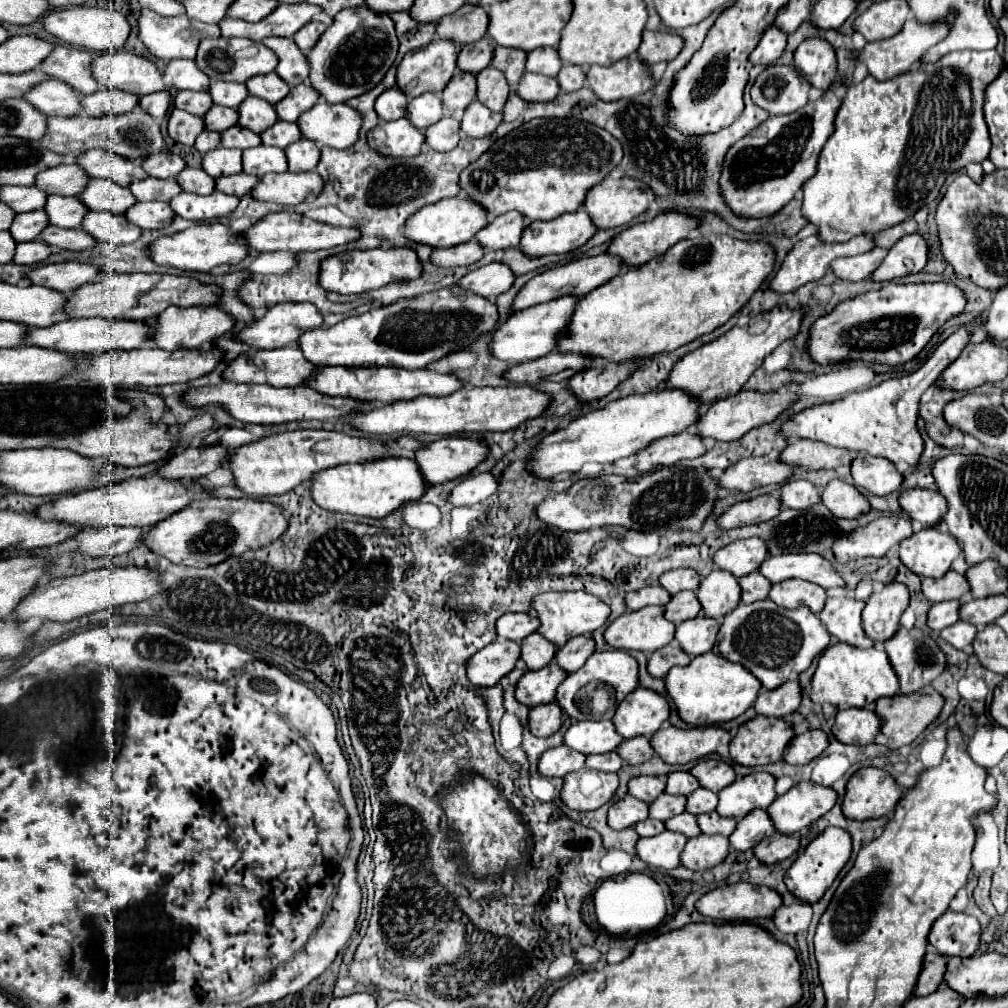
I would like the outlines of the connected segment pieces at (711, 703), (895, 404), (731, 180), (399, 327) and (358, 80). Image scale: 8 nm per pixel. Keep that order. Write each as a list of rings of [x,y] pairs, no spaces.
[[[714,652],[692,658],[688,666],[672,668],[664,676],[664,682],[668,696],[676,704],[678,716],[692,726],[724,724],[738,718],[742,712],[752,708],[762,686],[742,664],[732,664]]]
[[[980,314],[968,326],[960,326],[950,338],[946,338],[936,348],[936,352],[930,356],[930,360],[926,364],[922,364],[916,372],[902,376],[902,378],[884,380],[878,386],[864,390],[864,392],[852,392],[852,394],[844,396],[844,400],[840,398],[830,404],[804,408],[798,414],[790,414],[788,420],[780,428],[780,434],[786,438],[798,436],[798,438],[806,438],[806,440],[824,442],[824,444],[830,444],[836,448],[846,448],[856,454],[862,452],[862,454],[870,454],[870,456],[882,456],[882,458],[888,458],[890,462],[902,464],[902,466],[918,464],[920,454],[924,450],[924,440],[916,426],[920,396],[936,382],[936,376],[940,376],[942,368],[948,366],[952,360],[956,360],[958,354],[970,344],[970,338],[980,328],[982,318],[984,318],[984,314]]]
[[[832,86],[832,92],[824,92],[820,100],[792,114],[770,116],[728,148],[722,162],[720,196],[736,216],[772,216],[794,198],[802,184],[816,172],[818,154],[834,132],[834,116],[840,102]]]
[[[456,286],[440,292],[422,294],[418,298],[398,300],[398,304],[374,308],[362,316],[346,318],[330,328],[316,328],[304,332],[298,346],[308,362],[314,366],[394,366],[394,368],[426,368],[430,362],[458,352],[464,344],[478,336],[492,332],[496,326],[496,306],[490,300],[464,292]]]
[[[366,6],[346,8],[334,16],[334,24],[320,36],[316,46],[306,56],[310,64],[310,84],[326,98],[330,104],[346,102],[372,90],[398,54],[398,38],[394,32],[394,22],[388,14],[372,12]]]

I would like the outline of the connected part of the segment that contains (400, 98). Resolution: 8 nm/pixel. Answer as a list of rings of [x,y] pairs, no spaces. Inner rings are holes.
[[[390,88],[384,90],[374,104],[374,110],[378,114],[380,120],[390,122],[390,120],[398,120],[404,118],[404,108],[408,106],[408,98],[398,90],[398,88]]]

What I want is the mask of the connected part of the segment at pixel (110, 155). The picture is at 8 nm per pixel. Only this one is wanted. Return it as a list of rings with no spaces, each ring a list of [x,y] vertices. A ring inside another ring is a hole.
[[[88,150],[76,158],[76,164],[84,168],[90,178],[108,178],[120,186],[130,186],[146,178],[146,172],[134,160],[122,158],[110,150]]]

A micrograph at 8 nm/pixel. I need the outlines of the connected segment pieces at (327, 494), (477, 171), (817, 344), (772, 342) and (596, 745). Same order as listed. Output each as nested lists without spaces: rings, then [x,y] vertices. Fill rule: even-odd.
[[[380,458],[372,462],[356,462],[356,464],[340,464],[334,468],[326,468],[314,472],[310,478],[310,494],[312,500],[328,510],[342,514],[358,514],[370,518],[382,518],[392,510],[400,508],[400,504],[408,500],[418,500],[428,490],[428,484],[420,476],[416,462],[410,458]]]
[[[538,118],[498,138],[496,144],[492,144],[492,150],[488,148],[480,156],[480,160],[474,160],[460,172],[458,186],[460,190],[466,192],[468,200],[480,204],[492,216],[516,210],[528,222],[552,220],[566,212],[576,212],[588,188],[596,186],[610,170],[614,170],[620,164],[620,160],[622,160],[622,146],[610,132],[604,132],[602,128],[596,128],[594,124],[576,118]]]
[[[948,282],[888,284],[880,290],[870,290],[852,300],[838,302],[830,314],[818,318],[810,328],[806,352],[810,360],[818,364],[846,360],[888,366],[906,364],[922,352],[940,326],[962,314],[964,306],[964,292]]]
[[[782,304],[766,314],[750,318],[750,322],[742,328],[740,326],[730,328],[720,338],[706,342],[698,350],[682,356],[670,370],[670,376],[666,380],[668,388],[684,390],[686,394],[694,396],[702,404],[710,404],[724,396],[738,394],[742,386],[748,382],[748,378],[752,376],[752,372],[762,366],[764,358],[770,352],[774,352],[784,340],[798,334],[802,316],[804,316],[804,310],[792,312],[786,304]]]
[[[610,720],[600,722],[576,722],[564,732],[564,746],[590,754],[604,754],[618,748],[624,738],[612,728]]]

